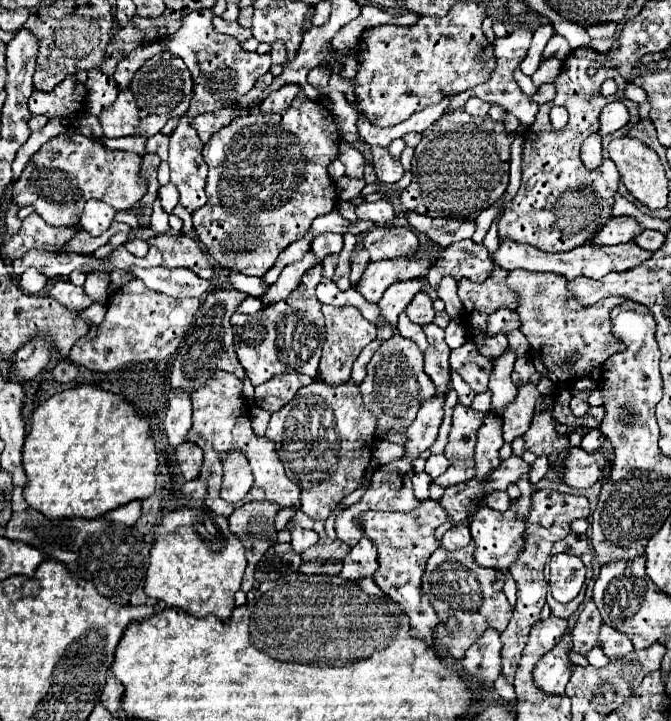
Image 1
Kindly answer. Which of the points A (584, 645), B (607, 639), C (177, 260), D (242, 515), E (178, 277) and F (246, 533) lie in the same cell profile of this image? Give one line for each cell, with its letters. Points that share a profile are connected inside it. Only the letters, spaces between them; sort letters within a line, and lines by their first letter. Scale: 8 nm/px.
A
B
C
D F
E

